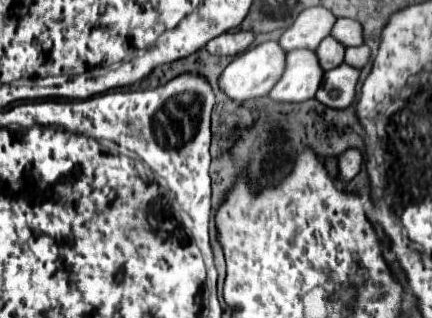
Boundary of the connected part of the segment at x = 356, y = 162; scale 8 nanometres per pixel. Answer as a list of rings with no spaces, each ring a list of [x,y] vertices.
[[[349,149],[349,151],[345,151],[345,153],[339,157],[339,175],[341,175],[341,179],[343,179],[343,181],[353,179],[353,177],[359,173],[361,163],[363,163],[361,149]]]

